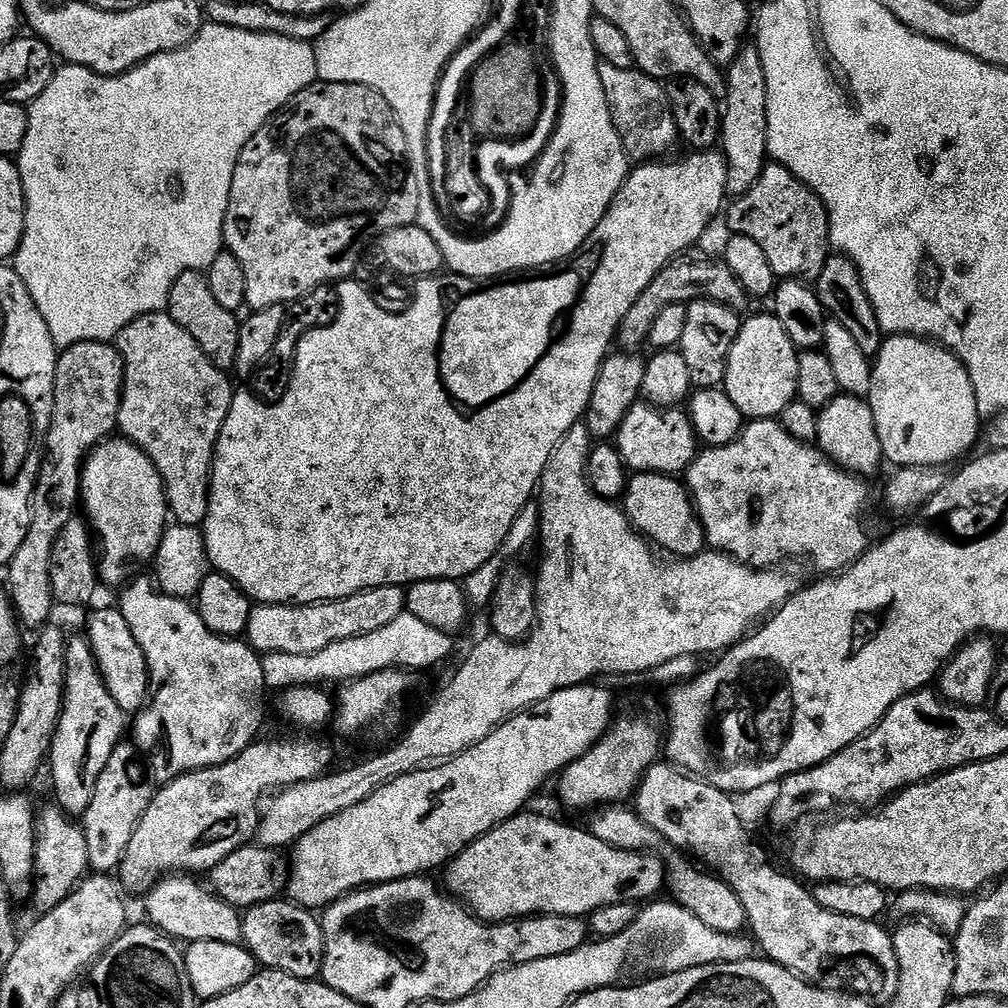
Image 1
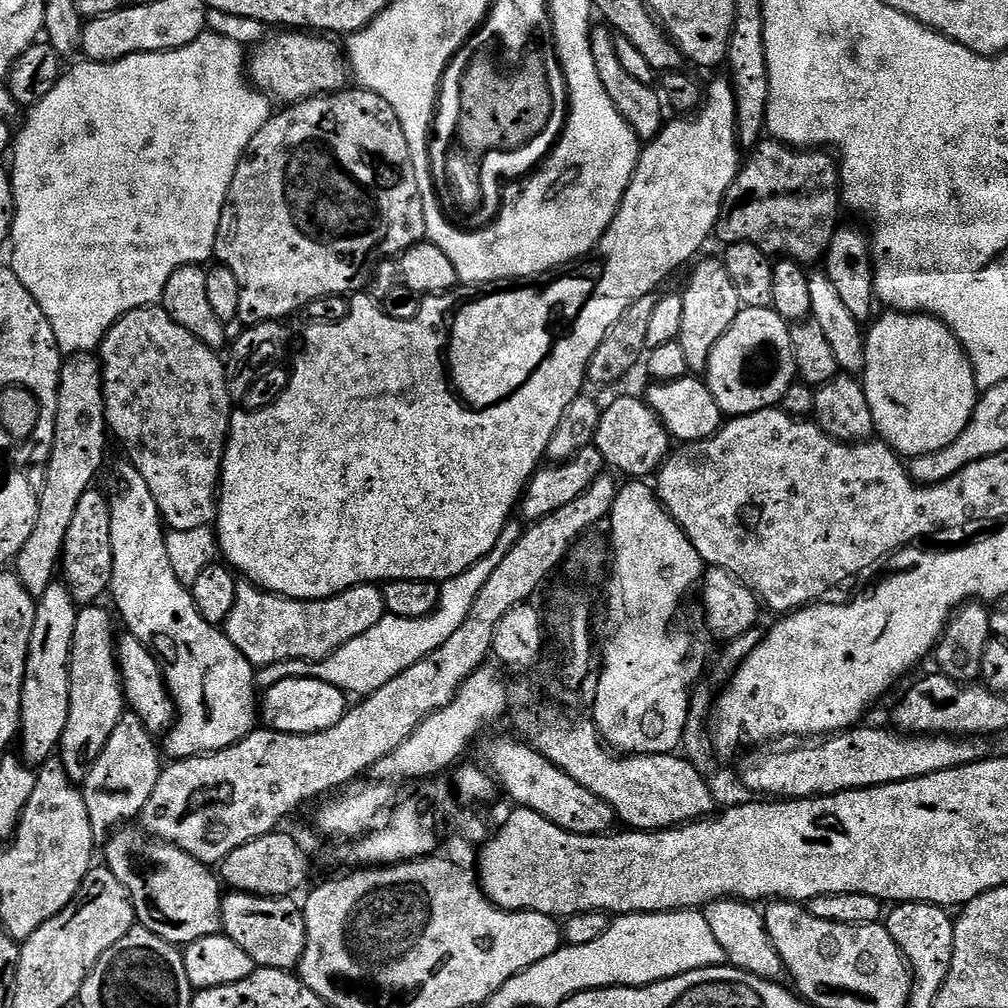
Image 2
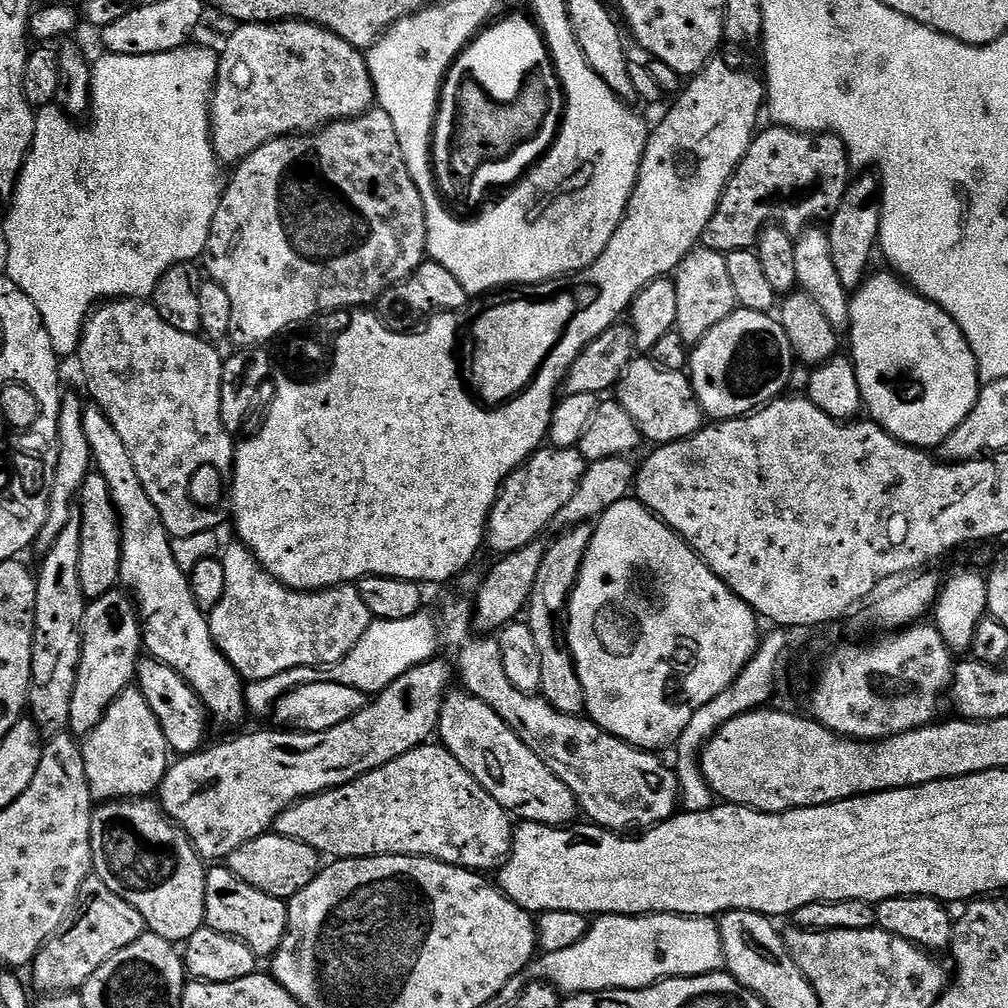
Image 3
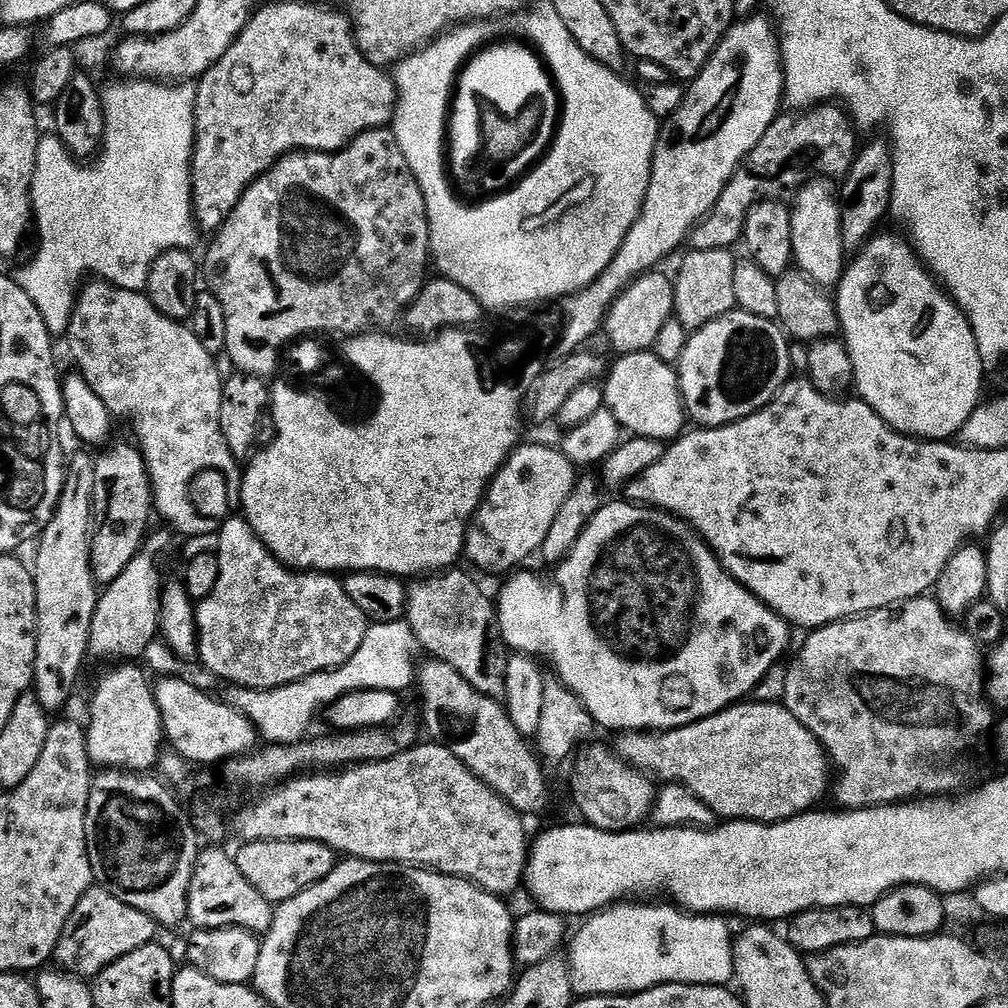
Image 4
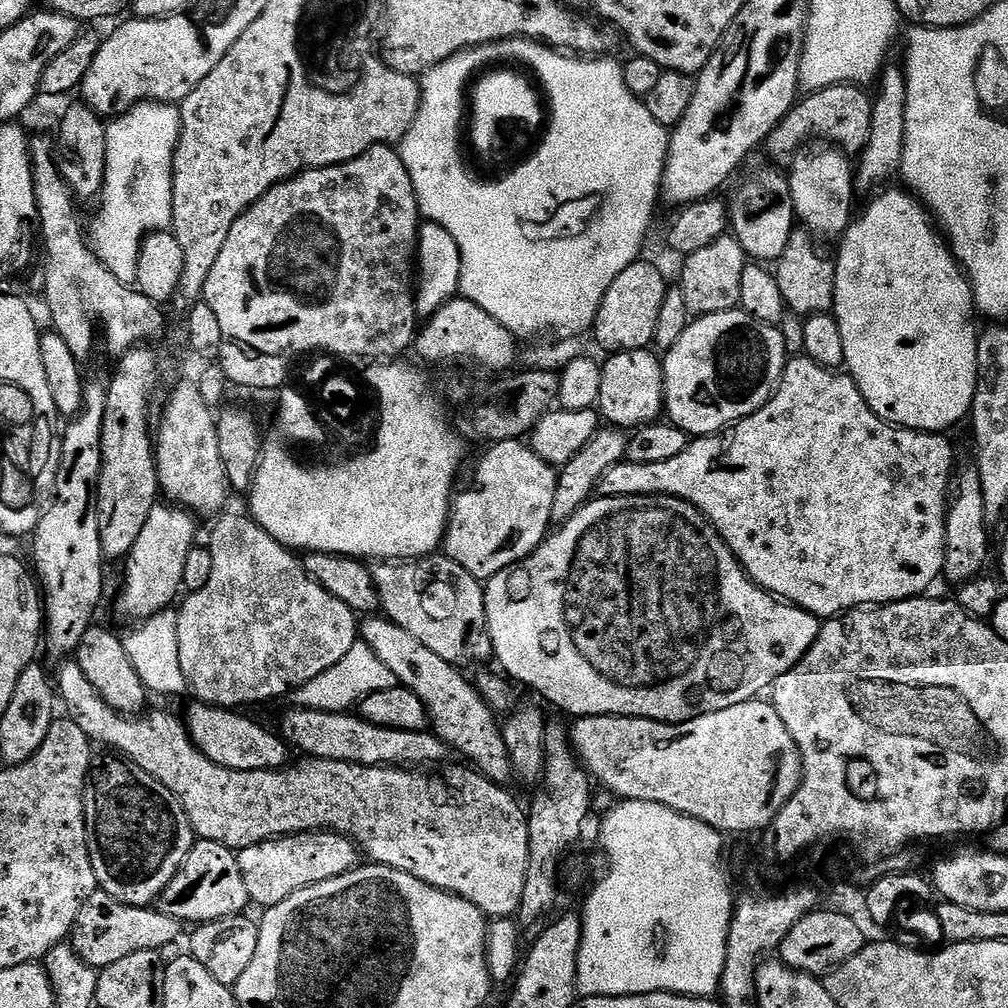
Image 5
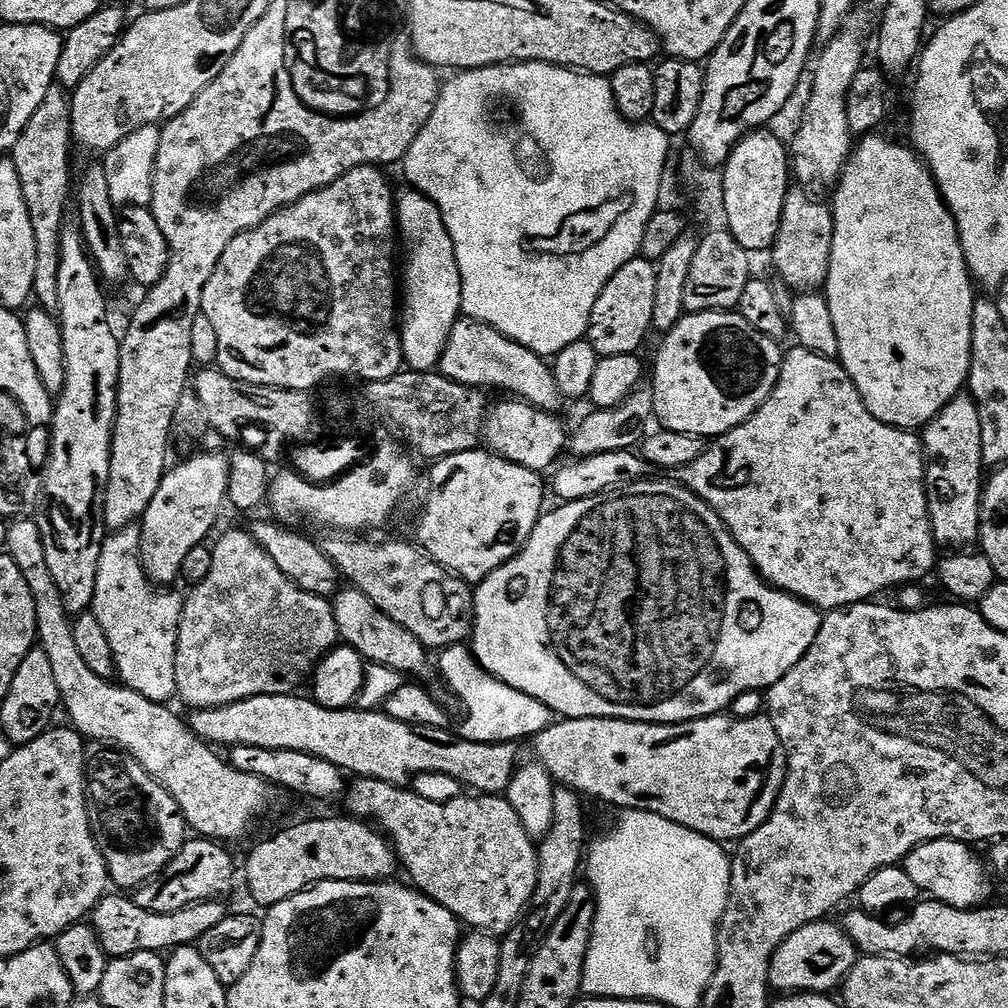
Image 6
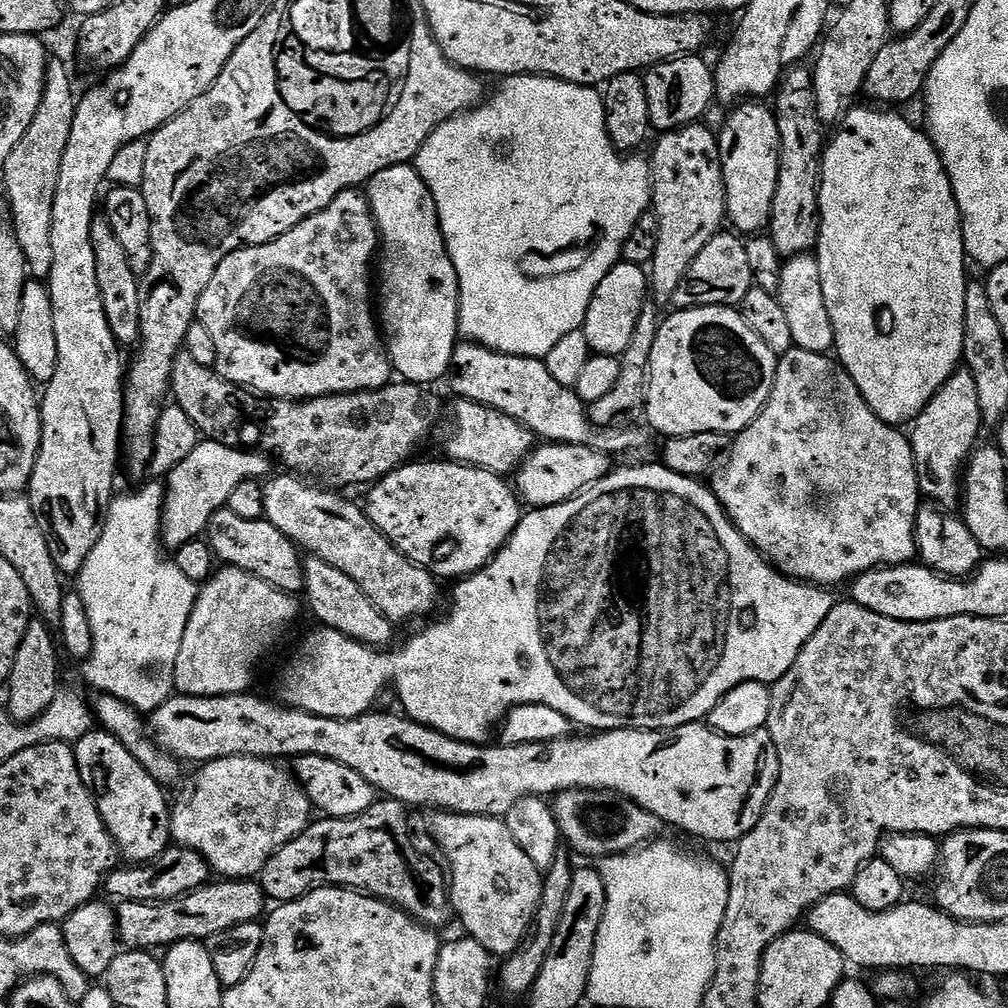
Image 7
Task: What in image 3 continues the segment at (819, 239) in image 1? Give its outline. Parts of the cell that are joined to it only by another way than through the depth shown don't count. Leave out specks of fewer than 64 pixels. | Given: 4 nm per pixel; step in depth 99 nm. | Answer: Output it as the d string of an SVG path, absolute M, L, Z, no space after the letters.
M768 126L765 132L764 129L757 131L742 162L734 170L710 222L706 222L700 244L725 254L743 248L752 250L760 233L769 226L779 226L787 232L799 234L817 222L827 222L832 219L838 206L842 206L842 198L850 183L848 172L848 147L833 132L796 132L792 128L779 126Z

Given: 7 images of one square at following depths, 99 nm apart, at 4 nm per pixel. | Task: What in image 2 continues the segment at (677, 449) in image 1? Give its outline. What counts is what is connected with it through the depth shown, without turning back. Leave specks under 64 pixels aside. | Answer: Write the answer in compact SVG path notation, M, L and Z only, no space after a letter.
M620 396L612 400L601 411L596 439L596 448L602 450L602 458L609 469L624 478L648 478L660 471L661 464L668 459L674 448L666 426L654 414L647 399L636 396Z

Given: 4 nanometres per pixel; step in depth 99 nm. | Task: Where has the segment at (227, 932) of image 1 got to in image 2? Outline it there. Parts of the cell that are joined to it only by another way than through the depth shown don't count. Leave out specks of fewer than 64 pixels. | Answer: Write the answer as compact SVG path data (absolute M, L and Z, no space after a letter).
M124 826L112 833L110 839L103 845L103 863L126 886L136 911L139 927L158 934L166 942L177 946L187 946L198 942L198 938L215 936L221 931L220 902L222 899L221 881L217 873L201 860L196 860L173 844L153 842L139 827Z

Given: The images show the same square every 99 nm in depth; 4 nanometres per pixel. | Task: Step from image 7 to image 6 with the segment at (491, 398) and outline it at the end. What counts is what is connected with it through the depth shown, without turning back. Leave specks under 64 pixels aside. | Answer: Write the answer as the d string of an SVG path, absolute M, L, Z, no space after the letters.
M461 318L454 322L454 330L450 330L438 371L441 376L471 388L501 388L504 394L511 394L544 412L561 411L562 397L549 361L526 350L526 346L518 342L507 340L498 330L477 320Z

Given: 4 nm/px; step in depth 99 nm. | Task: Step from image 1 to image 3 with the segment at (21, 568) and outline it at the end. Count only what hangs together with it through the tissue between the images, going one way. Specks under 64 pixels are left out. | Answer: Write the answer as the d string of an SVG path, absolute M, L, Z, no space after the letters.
M65 395L60 401L60 421L58 422L60 453L58 454L53 492L49 498L49 516L46 518L46 526L42 526L34 545L35 551L38 550L40 554L48 553L54 546L54 542L58 542L58 534L62 534L66 522L74 518L74 505L77 503L89 472L94 468L90 441L86 438L86 426L84 425L85 407L85 401L80 401L76 396Z

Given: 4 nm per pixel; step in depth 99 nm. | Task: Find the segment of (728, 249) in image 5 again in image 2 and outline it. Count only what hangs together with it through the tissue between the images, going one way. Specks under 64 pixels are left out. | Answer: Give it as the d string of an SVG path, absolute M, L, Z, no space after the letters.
M701 259L691 269L692 277L689 278L688 285L682 289L684 301L679 341L686 358L686 366L692 374L707 373L710 354L714 346L718 346L718 338L722 338L722 334L730 330L734 318L738 318L742 307L738 293L730 283L730 274L726 274L723 259L703 260Z

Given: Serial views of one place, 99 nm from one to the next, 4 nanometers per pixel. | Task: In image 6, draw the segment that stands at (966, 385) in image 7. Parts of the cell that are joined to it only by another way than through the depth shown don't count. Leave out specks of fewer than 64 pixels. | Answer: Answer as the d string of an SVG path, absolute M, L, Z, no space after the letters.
M961 394L946 402L942 410L922 429L924 445L924 492L928 495L928 517L937 545L944 550L964 550L980 539L980 499L986 483L986 465L982 458L982 422L972 397Z

